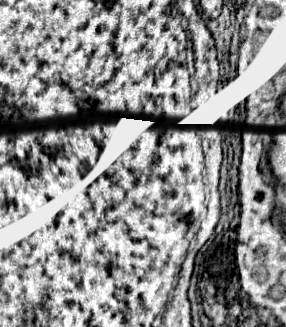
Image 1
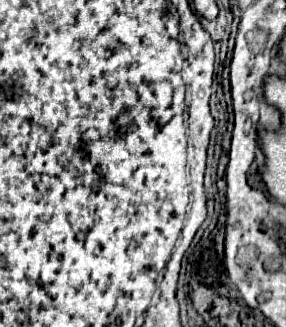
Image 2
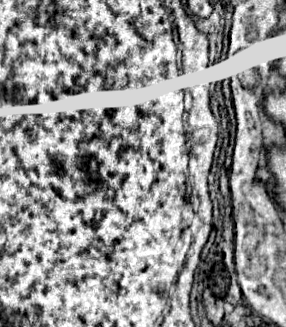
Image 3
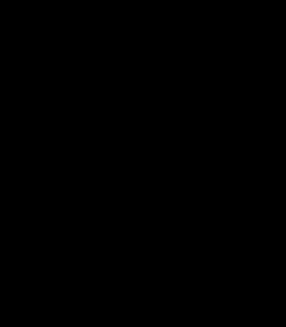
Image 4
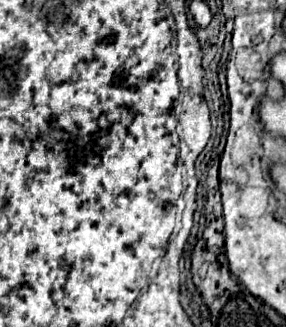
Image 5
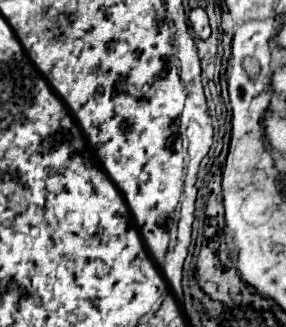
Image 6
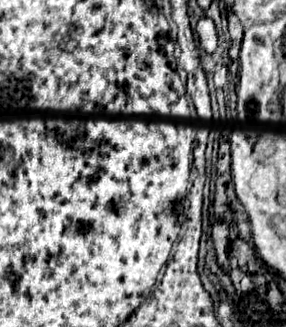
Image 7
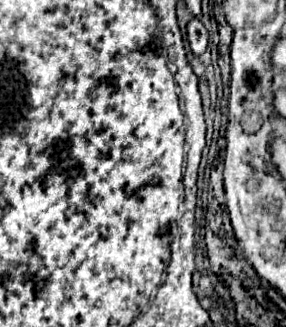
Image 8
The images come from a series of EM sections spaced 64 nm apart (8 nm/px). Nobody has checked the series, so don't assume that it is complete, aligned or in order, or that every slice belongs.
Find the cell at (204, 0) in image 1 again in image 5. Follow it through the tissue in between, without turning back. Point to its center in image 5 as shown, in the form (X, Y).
(201, 12)

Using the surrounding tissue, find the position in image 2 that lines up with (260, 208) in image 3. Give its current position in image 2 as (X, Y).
(257, 203)

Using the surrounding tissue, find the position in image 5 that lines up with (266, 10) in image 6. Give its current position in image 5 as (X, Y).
(269, 3)

